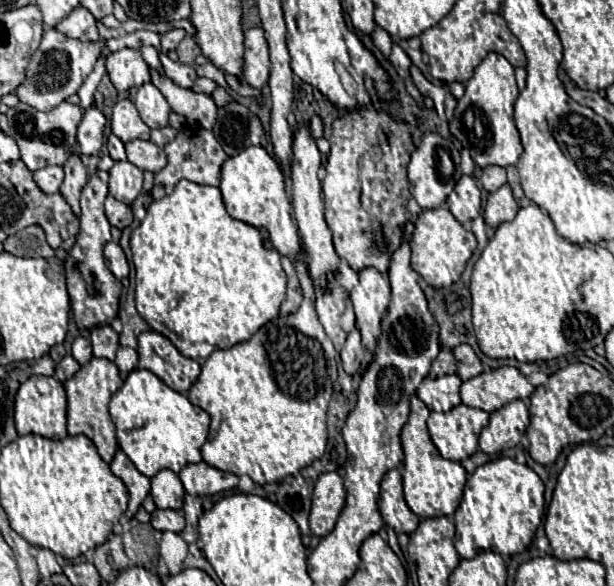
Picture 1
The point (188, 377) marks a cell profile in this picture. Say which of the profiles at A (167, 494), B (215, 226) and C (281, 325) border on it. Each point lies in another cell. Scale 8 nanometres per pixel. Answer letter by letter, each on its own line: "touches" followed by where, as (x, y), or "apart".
A: apart
B: touches (174, 346)
C: touches (196, 379)

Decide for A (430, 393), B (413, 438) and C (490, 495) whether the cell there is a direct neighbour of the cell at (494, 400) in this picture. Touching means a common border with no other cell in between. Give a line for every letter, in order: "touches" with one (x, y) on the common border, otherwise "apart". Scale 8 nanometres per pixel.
A: touches (459, 393)
B: apart
C: apart

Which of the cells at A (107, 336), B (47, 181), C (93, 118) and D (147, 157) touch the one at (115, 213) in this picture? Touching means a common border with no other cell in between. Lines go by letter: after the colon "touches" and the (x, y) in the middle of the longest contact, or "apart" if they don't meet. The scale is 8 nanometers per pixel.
A: apart
B: apart
C: apart
D: apart

